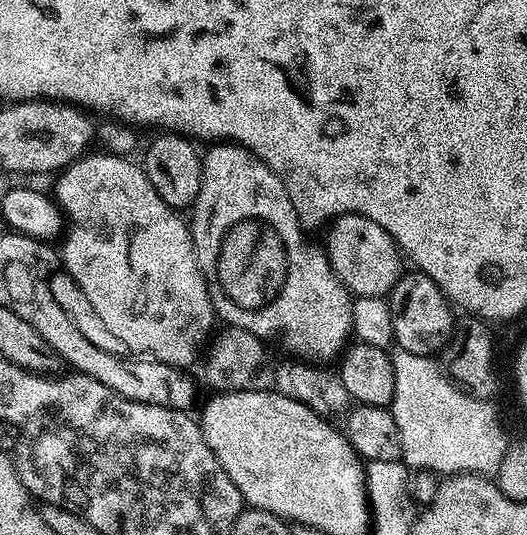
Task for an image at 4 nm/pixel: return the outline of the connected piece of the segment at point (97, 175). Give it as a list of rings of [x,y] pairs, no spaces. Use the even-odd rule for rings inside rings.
[[[87,154],[75,160],[69,168],[65,169],[57,177],[52,188],[53,199],[58,207],[62,209],[65,223],[68,225],[60,240],[60,243],[62,243],[62,248],[60,247],[61,267],[63,269],[66,267],[67,274],[74,279],[75,286],[82,291],[82,296],[90,303],[91,310],[98,315],[99,320],[106,326],[107,330],[127,348],[127,350],[125,349],[127,353],[138,358],[155,360],[161,364],[171,364],[174,368],[189,369],[191,367],[189,364],[197,358],[198,351],[200,351],[200,356],[204,345],[211,339],[212,333],[215,331],[216,313],[210,291],[206,285],[206,279],[200,270],[198,259],[194,253],[194,239],[190,237],[187,221],[185,219],[182,221],[178,217],[181,215],[175,209],[169,208],[164,202],[164,198],[160,198],[160,194],[156,194],[152,182],[148,182],[145,171],[139,165],[137,168],[132,162],[133,159],[125,156],[95,155]]]

